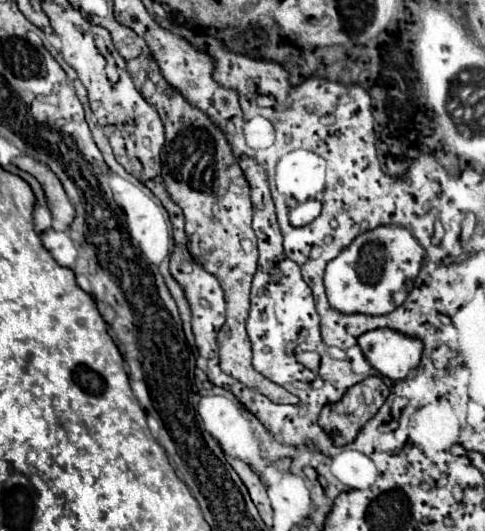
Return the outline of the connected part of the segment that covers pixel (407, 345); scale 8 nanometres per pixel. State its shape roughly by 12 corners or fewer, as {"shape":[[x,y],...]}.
{"shape":[[391,329],[357,341],[371,367],[393,381],[419,365],[419,339]]}

